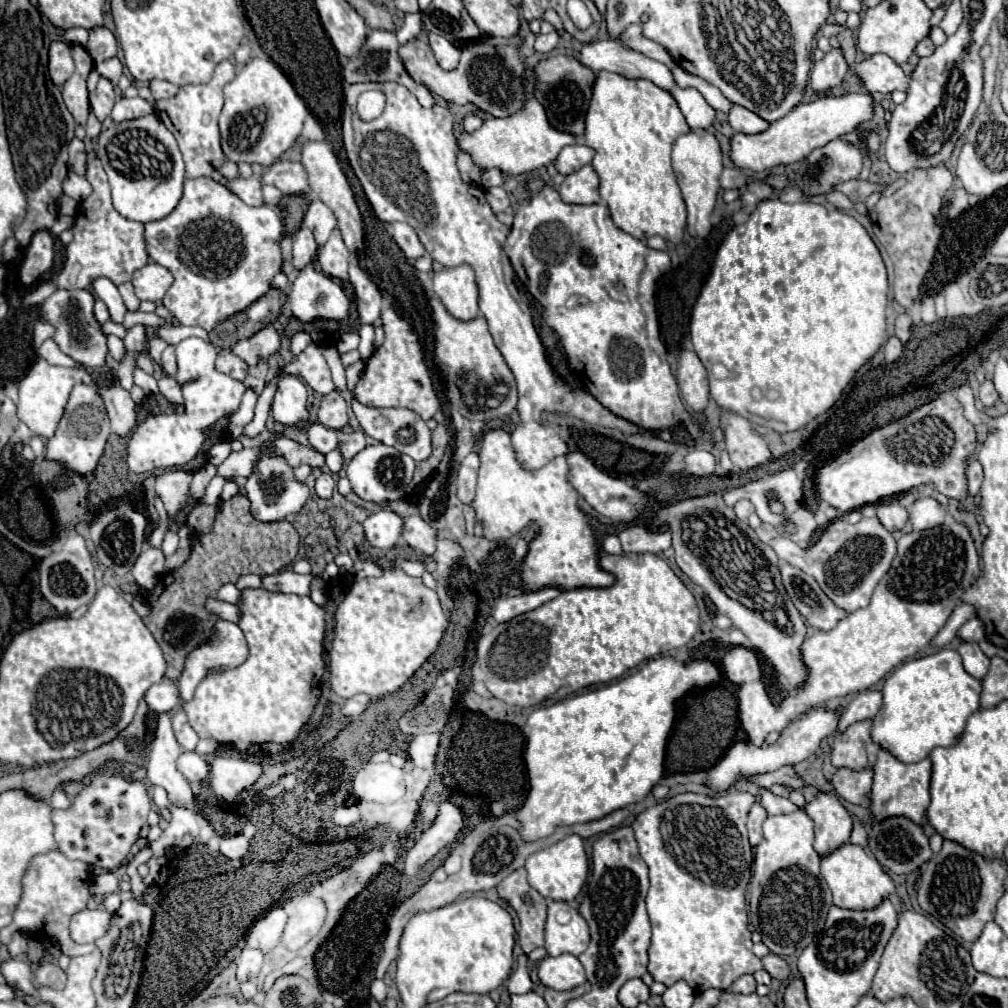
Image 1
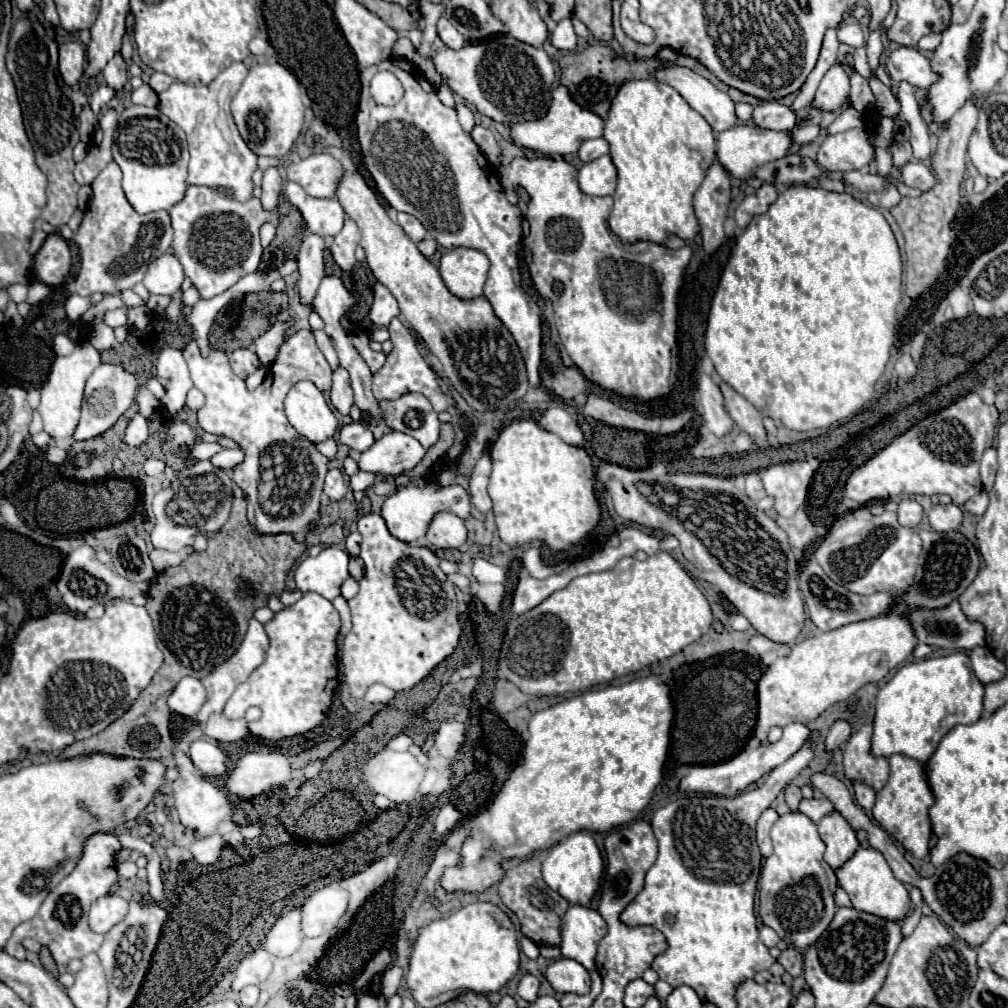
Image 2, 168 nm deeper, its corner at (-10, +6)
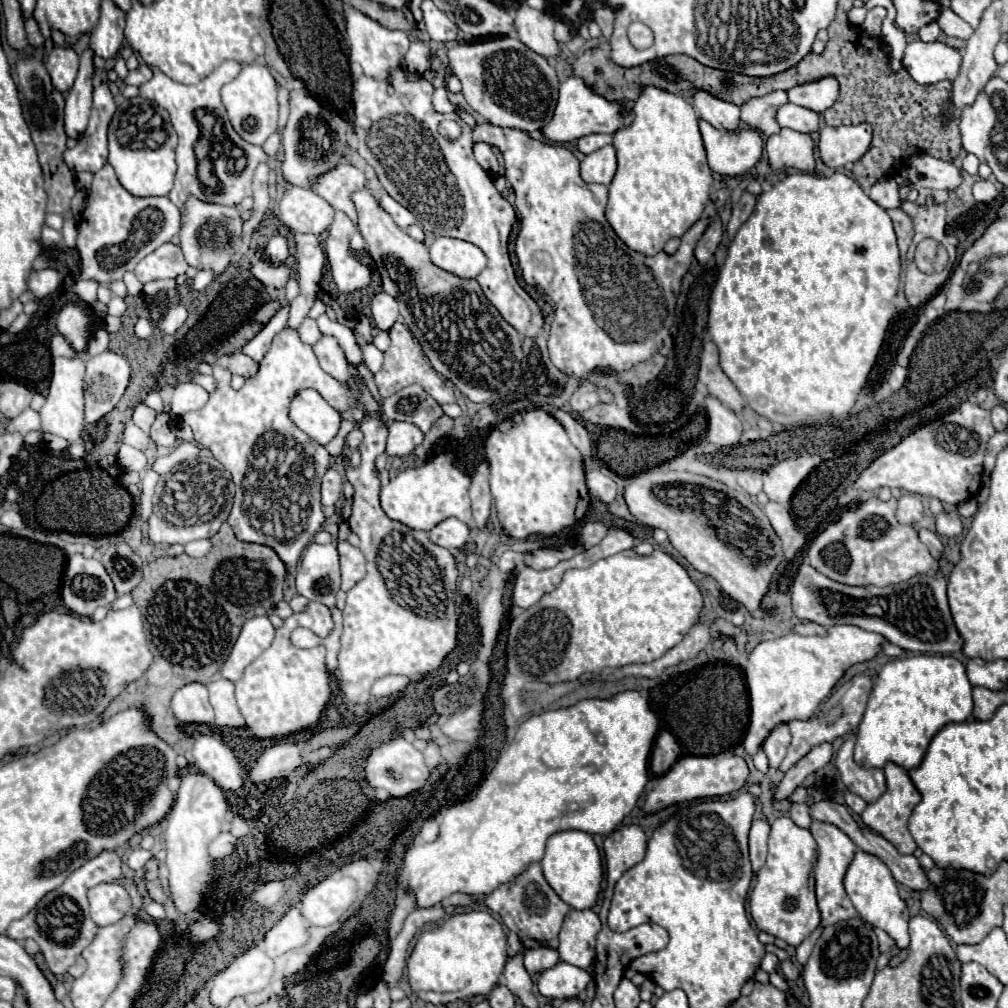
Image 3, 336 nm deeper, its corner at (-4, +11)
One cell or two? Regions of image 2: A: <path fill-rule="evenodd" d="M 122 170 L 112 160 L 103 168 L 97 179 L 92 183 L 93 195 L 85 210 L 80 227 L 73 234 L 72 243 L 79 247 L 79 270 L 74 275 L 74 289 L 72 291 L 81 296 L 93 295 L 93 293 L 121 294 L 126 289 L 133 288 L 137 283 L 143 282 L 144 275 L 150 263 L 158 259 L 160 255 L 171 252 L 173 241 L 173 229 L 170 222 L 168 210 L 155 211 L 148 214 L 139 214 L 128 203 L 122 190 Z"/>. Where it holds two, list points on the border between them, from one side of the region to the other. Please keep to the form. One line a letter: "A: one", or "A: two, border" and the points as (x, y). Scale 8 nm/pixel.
A: one

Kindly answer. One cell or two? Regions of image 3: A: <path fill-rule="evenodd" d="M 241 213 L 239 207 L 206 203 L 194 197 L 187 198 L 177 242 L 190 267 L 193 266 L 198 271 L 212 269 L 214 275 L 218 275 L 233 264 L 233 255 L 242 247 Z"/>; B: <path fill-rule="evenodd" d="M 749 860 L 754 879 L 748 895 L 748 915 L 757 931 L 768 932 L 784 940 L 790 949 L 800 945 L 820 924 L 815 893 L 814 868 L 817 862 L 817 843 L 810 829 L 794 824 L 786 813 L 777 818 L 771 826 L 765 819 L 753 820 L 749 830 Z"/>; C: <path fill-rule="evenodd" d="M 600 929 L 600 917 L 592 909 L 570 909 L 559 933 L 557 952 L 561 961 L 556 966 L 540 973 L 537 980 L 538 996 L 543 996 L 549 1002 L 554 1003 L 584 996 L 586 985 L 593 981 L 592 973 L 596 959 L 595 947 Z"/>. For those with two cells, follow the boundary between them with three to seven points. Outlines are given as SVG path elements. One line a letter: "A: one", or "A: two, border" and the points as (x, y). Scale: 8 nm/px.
A: one
B: two, border (771, 826), (766, 842), (766, 859), (754, 876)
C: two, border (561, 961), (581, 967), (591, 974)

